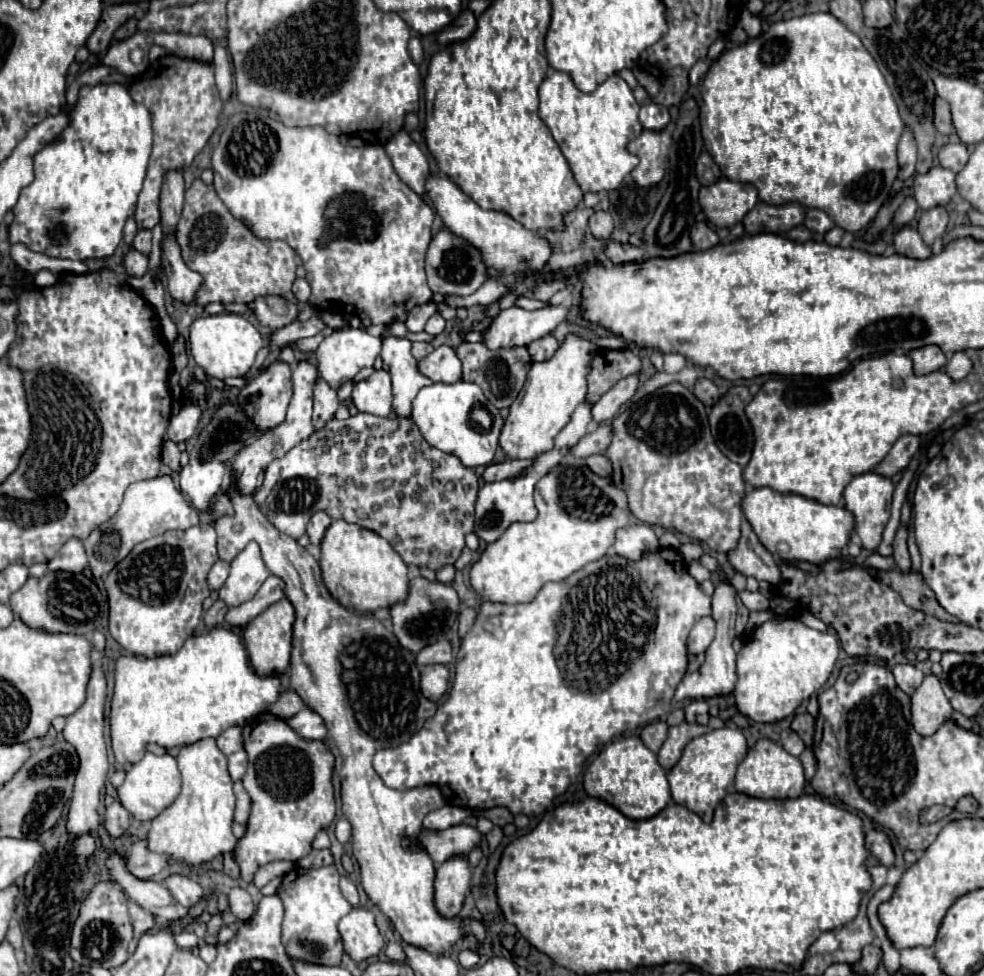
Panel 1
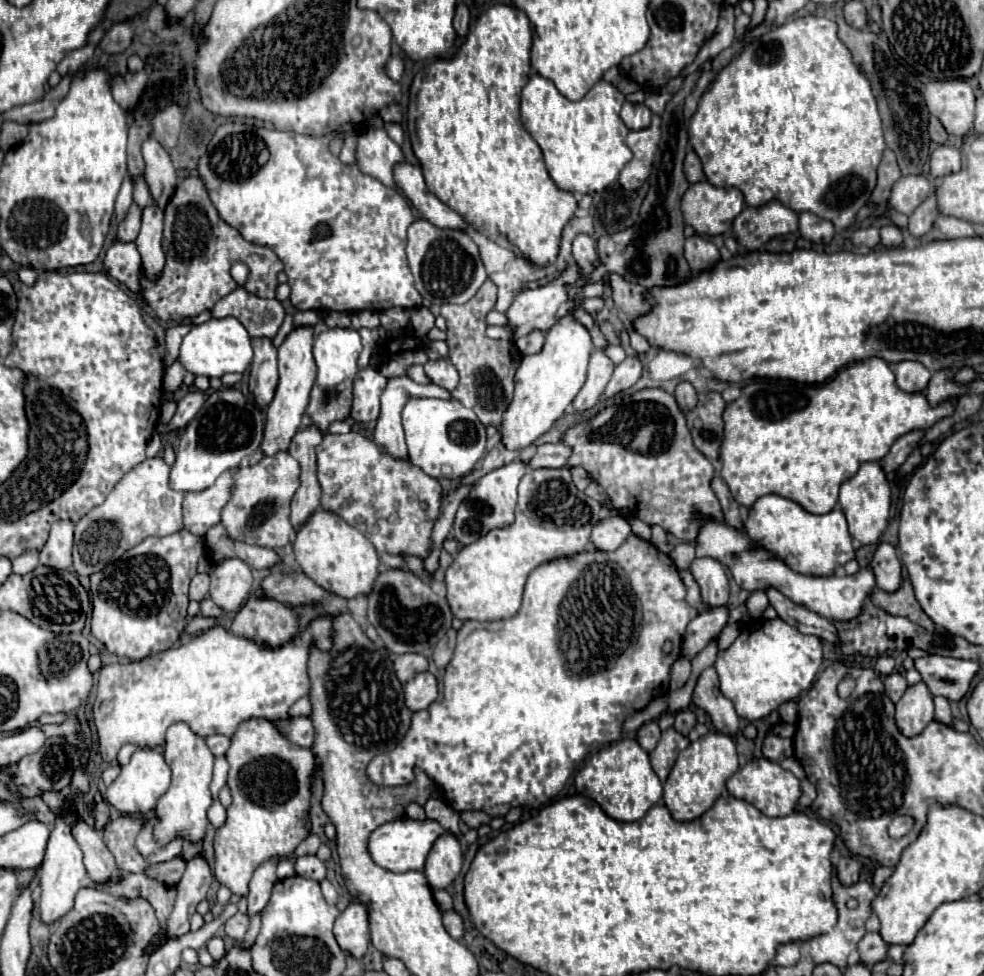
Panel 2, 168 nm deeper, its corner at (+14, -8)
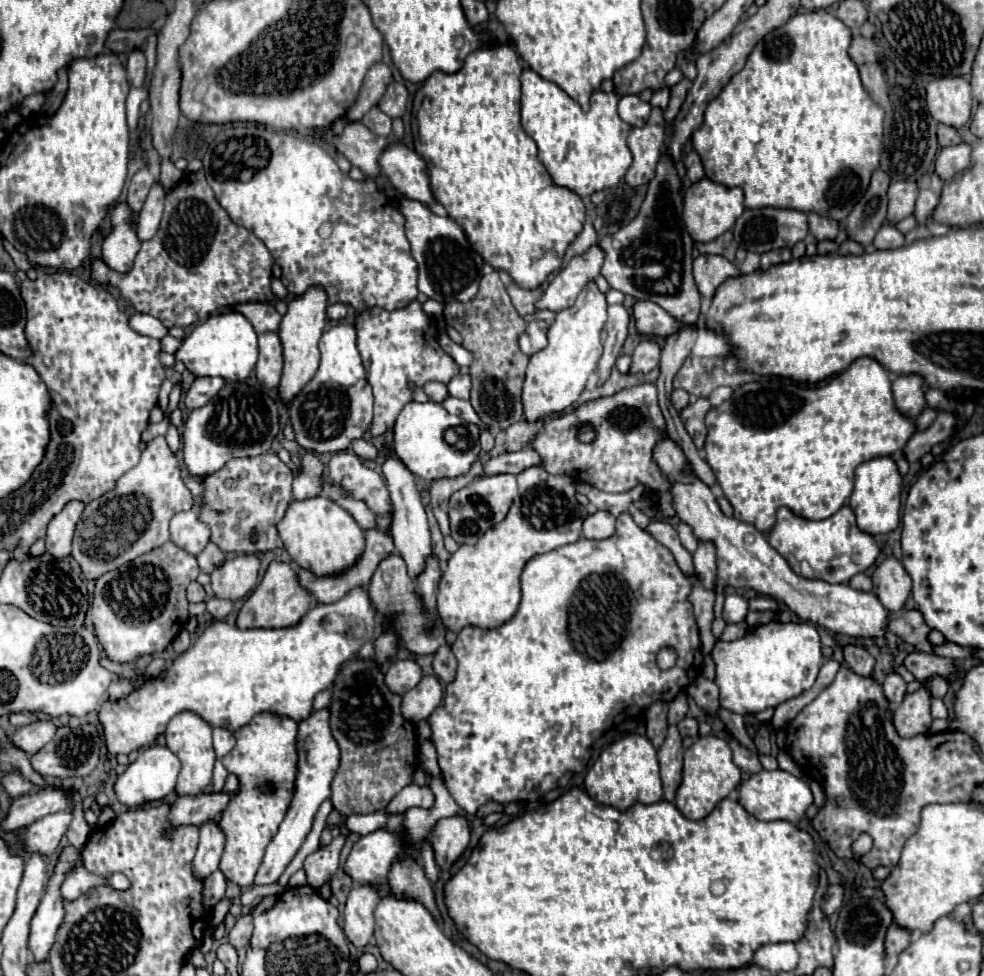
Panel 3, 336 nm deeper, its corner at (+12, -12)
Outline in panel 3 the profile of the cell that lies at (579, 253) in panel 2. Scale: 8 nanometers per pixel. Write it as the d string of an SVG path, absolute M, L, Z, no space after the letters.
M595 282L577 296L575 304L561 310L549 328L549 344L531 356L527 366L527 378L523 384L523 408L525 420L539 420L553 412L567 410L583 392L589 374L595 370L599 356L603 354L601 330L607 322L605 294L599 292Z

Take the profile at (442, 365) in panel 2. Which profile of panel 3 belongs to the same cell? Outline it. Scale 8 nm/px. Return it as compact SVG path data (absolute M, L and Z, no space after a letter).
M469 374L455 376L447 386L449 386L449 394L451 396L461 398L461 400L469 400L469 392L471 392L471 378L469 378Z

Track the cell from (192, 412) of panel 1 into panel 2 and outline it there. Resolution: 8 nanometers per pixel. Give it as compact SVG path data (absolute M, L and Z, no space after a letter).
M189 392L185 398L181 398L177 402L175 416L171 418L169 424L165 424L165 428L163 428L161 434L169 434L169 432L177 432L177 430L185 428L193 420L193 416L199 412L199 408L203 406L203 402L205 402L205 398L203 398L201 392Z

